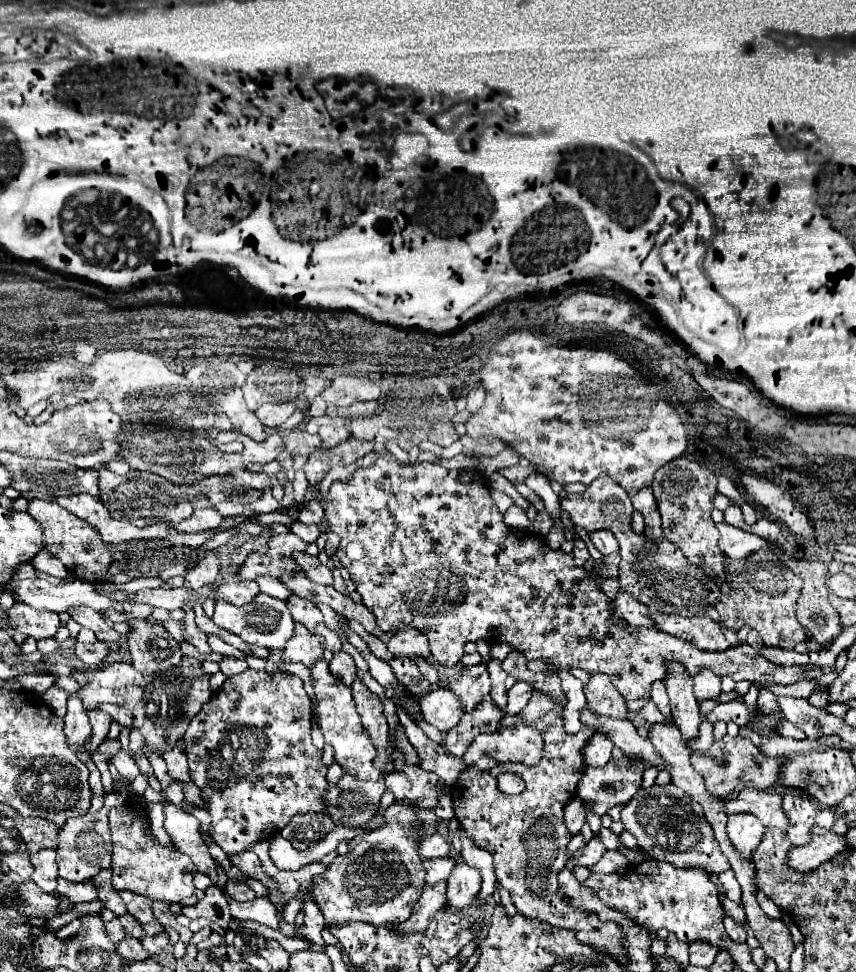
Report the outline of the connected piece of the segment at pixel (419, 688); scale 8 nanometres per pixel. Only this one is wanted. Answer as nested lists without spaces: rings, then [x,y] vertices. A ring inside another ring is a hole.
[[[404,656],[404,658],[392,658],[388,664],[390,664],[390,668],[394,670],[396,680],[398,680],[404,688],[408,688],[410,694],[420,696],[420,694],[424,694],[424,692],[430,690],[430,682],[418,672],[416,664],[414,664],[410,658],[406,658],[406,656]]]

